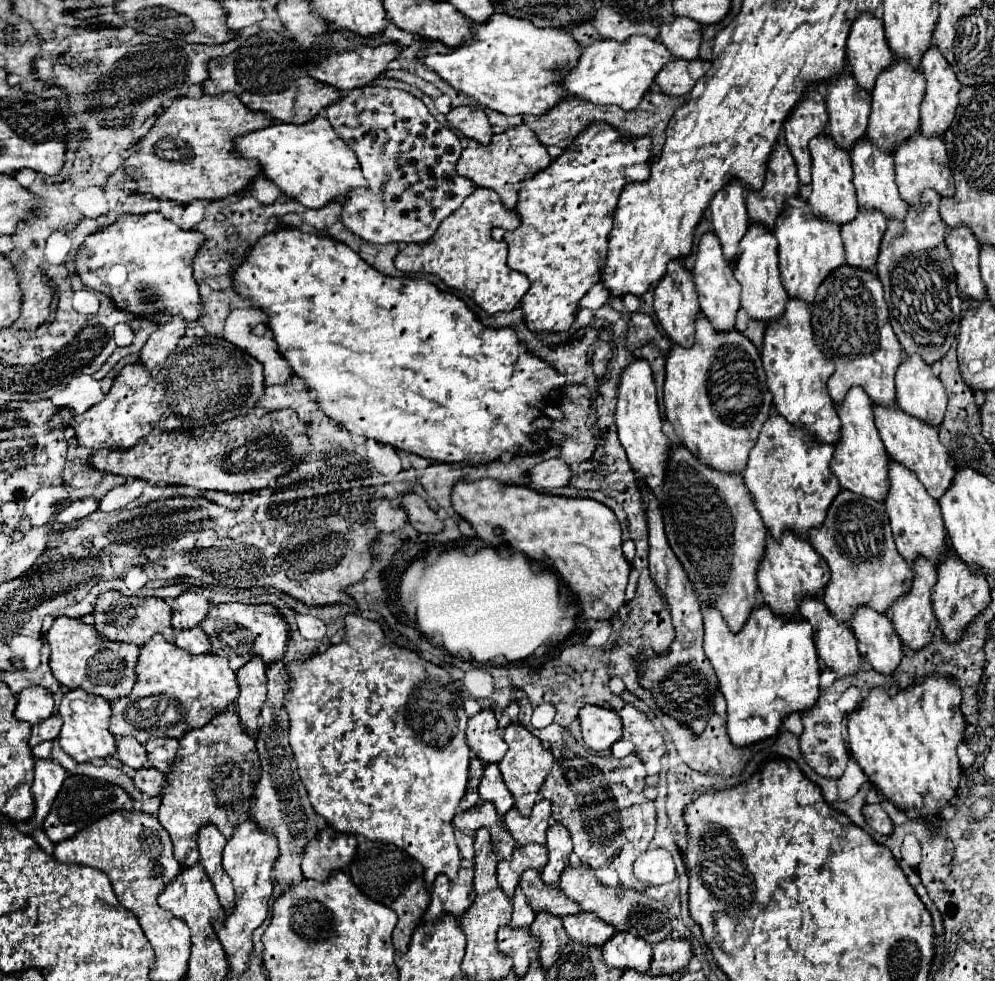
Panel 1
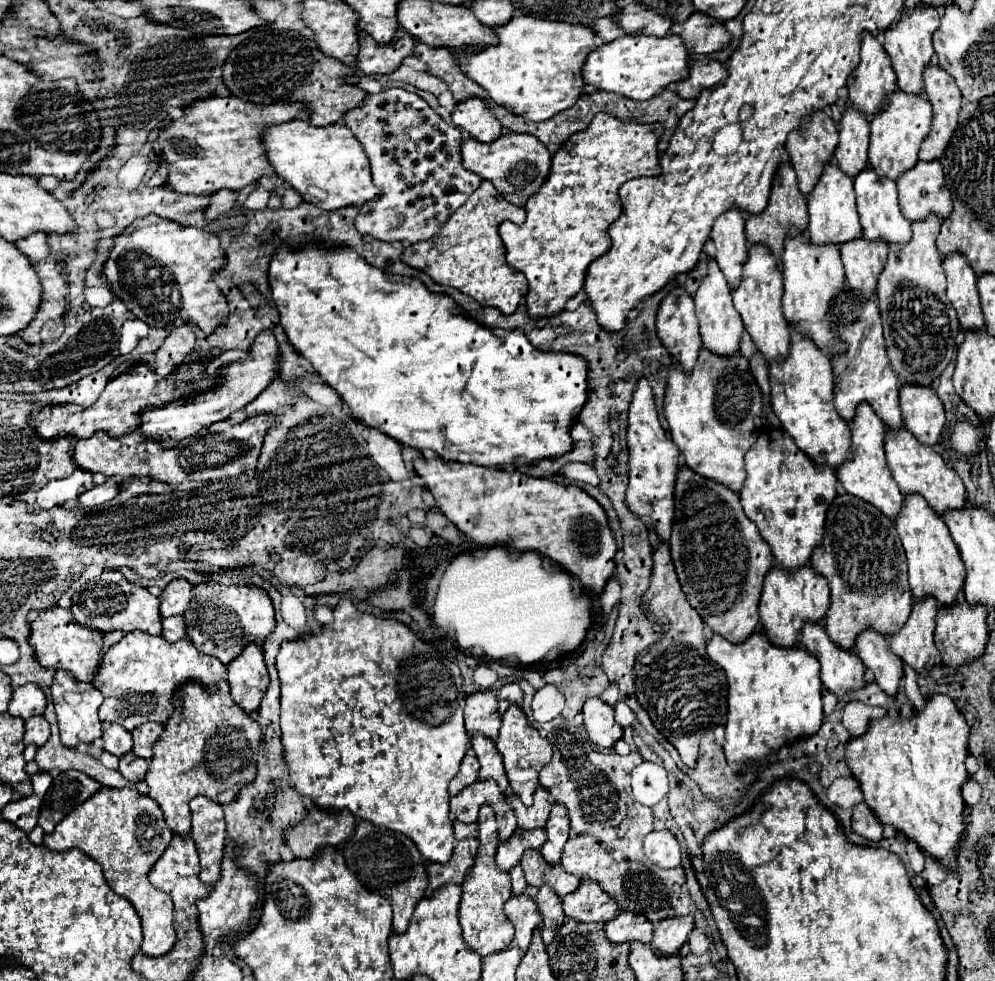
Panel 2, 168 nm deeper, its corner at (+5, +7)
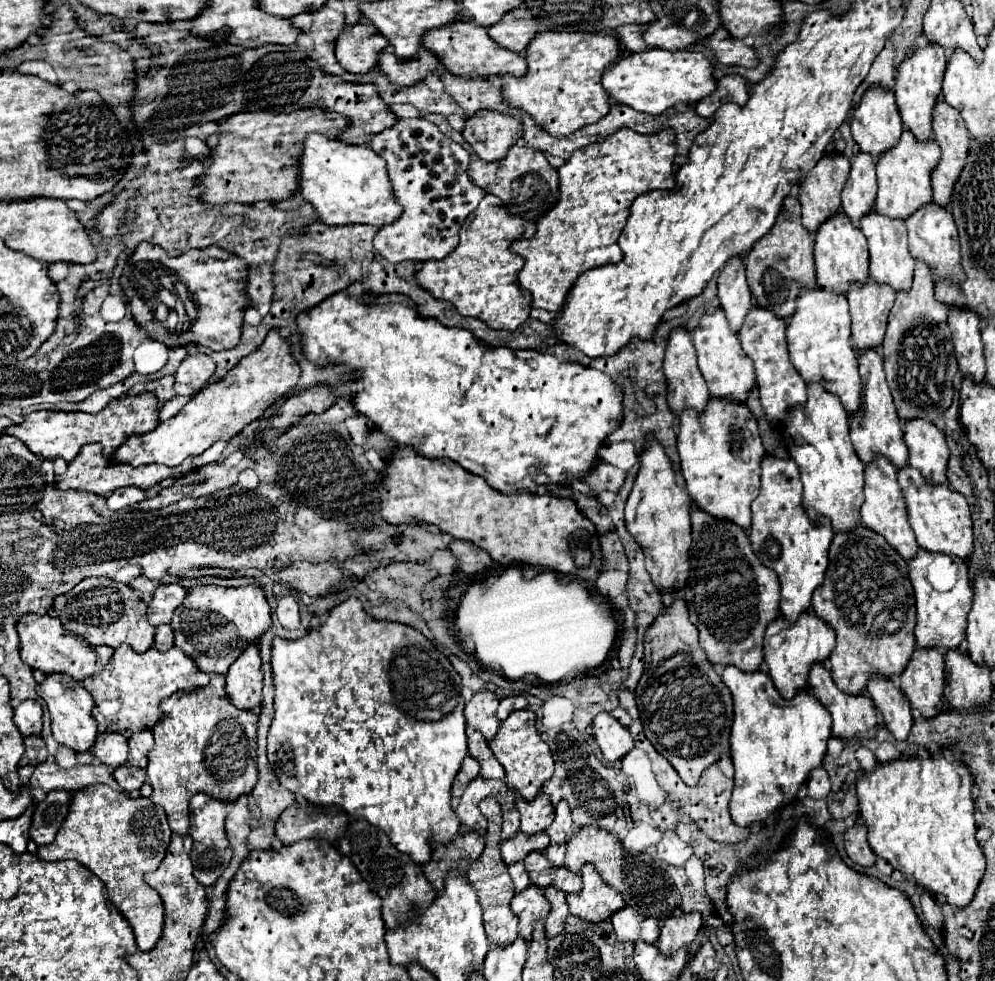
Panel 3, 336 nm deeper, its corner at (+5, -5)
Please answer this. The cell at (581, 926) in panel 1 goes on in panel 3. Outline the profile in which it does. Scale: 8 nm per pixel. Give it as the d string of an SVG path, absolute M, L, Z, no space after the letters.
M584 865L580 873L584 879L584 889L580 893L568 895L566 901L568 901L570 913L586 921L600 923L610 919L612 913L616 913L626 905L620 891L614 891L614 887L604 883L598 871L594 871L594 865Z

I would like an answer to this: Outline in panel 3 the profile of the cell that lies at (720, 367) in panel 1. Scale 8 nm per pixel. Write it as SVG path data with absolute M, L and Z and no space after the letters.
M710 397L704 413L696 413L694 409L682 411L678 453L694 505L716 519L730 519L730 523L738 523L738 527L748 531L752 523L750 503L758 495L760 461L766 455L750 409L742 403Z

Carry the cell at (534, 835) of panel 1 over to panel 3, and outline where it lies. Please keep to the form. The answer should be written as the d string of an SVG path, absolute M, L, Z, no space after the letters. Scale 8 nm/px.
M540 793L534 801L526 801L522 797L516 797L516 807L522 815L522 825L520 829L524 833L538 833L550 827L554 821L554 805L550 803L550 797Z

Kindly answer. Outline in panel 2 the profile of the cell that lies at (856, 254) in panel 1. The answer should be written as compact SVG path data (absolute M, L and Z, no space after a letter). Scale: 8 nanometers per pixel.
M858 237L842 243L840 255L846 271L846 285L868 299L874 293L878 275L886 263L888 255L886 241Z

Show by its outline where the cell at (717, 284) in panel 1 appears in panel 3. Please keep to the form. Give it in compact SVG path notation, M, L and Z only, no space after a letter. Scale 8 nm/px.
M716 309L712 315L704 315L698 327L692 331L692 341L698 353L700 371L708 383L712 397L724 397L736 403L746 403L750 391L756 387L756 375L752 359L742 351L738 335L730 331L726 315L722 309Z

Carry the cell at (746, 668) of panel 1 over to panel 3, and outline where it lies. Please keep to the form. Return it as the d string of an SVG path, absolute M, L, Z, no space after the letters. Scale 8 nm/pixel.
M728 665L722 671L722 681L734 699L730 749L736 775L730 815L738 827L750 827L764 823L798 797L798 789L824 761L832 735L832 719L826 707L814 699L812 691L802 691L794 699L784 701L770 675L762 671L744 673Z

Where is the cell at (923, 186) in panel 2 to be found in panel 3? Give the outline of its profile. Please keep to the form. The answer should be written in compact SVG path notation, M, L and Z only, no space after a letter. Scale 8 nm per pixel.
M930 203L918 209L914 215L906 219L908 227L908 249L914 259L924 261L932 269L934 283L946 279L950 283L962 283L962 267L960 267L960 249L958 249L958 231L954 219L948 209Z

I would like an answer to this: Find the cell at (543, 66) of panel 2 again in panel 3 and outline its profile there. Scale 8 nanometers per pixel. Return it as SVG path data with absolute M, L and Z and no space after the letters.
M612 29L598 33L538 33L526 49L526 77L502 77L502 91L508 105L524 109L552 137L572 135L596 123L610 111L610 95L602 87L602 73L620 59L620 41Z

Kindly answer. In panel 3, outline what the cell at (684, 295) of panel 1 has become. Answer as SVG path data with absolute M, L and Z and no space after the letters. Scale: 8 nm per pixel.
M674 329L670 339L668 339L668 347L666 347L666 357L664 357L664 375L668 381L668 405L672 409L672 413L678 417L684 409L694 409L694 411L704 411L710 393L706 387L706 381L698 369L696 363L696 351L692 345L692 337L686 329Z

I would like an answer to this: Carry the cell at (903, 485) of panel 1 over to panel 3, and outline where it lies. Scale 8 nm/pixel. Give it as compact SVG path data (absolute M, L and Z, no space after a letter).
M924 549L918 551L918 555L908 563L910 567L910 581L914 587L914 597L916 597L916 611L918 611L918 623L916 623L916 643L920 649L940 649L942 653L950 651L950 649L958 649L958 645L966 639L966 619L972 607L972 585L968 579L968 565L962 559L954 559L958 561L958 581L956 585L946 591L940 593L936 591L926 573L928 573L928 565L932 563L934 553L928 553Z

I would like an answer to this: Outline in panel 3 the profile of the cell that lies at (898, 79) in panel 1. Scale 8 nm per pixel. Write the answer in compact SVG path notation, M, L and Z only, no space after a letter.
M904 129L898 145L886 151L876 163L878 171L876 211L892 219L906 221L914 211L918 211L918 207L932 203L930 175L934 171L934 165L938 165L938 159L940 159L940 147L936 141L920 143L908 129Z

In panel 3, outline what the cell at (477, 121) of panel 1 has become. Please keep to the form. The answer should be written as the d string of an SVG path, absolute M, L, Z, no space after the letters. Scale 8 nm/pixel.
M482 111L466 119L462 135L482 161L500 161L522 137L522 121L498 111Z

